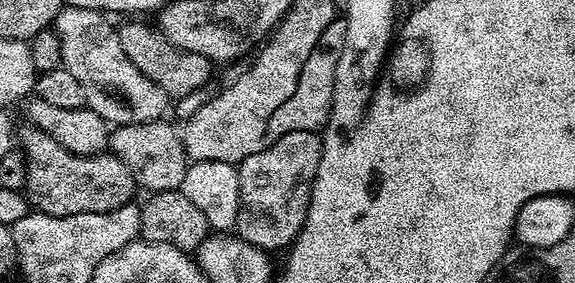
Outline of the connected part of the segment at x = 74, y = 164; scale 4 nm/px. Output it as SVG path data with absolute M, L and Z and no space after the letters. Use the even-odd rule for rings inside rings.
M30 124L23 128L18 133L18 145L28 160L26 196L39 212L55 217L105 213L133 200L132 192L137 192L138 186L132 172L111 152L105 151L96 157L74 155L62 143L54 143L41 129Z

